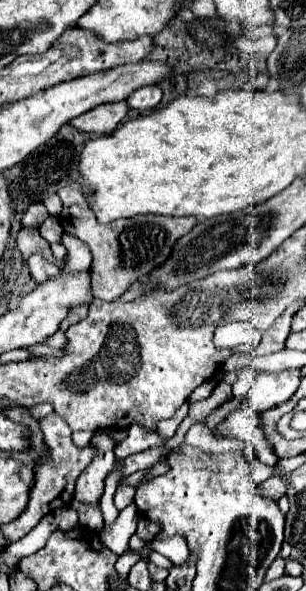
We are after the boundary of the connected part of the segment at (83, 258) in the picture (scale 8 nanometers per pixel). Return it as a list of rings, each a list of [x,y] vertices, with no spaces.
[[[62,235],[62,245],[68,251],[68,263],[62,267],[64,273],[78,273],[78,271],[86,271],[92,263],[92,255],[90,249],[80,241],[74,239],[74,235]]]

